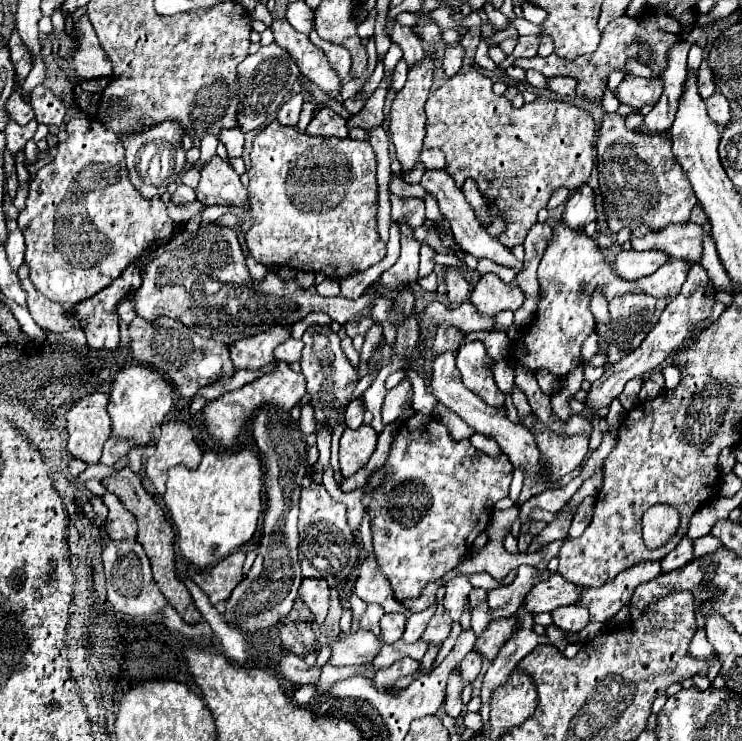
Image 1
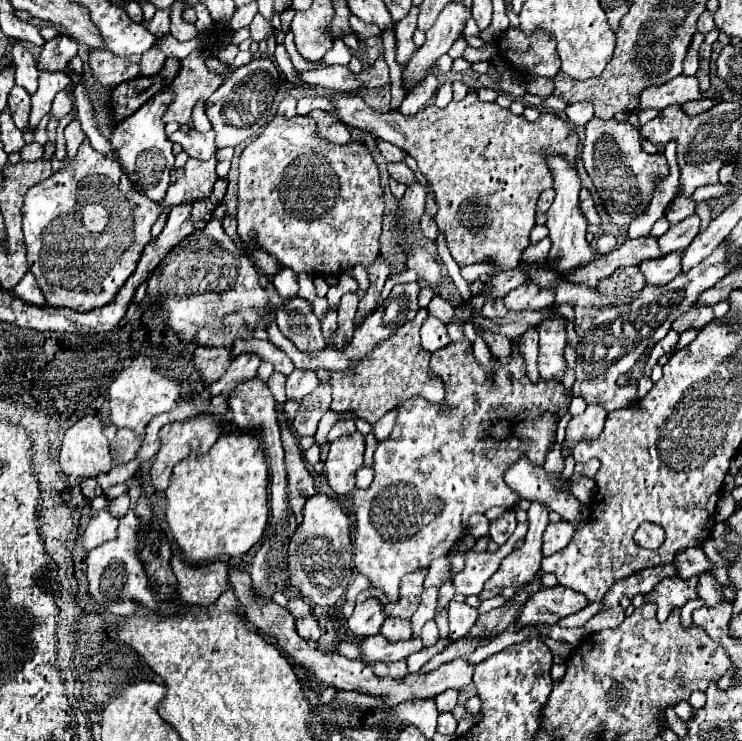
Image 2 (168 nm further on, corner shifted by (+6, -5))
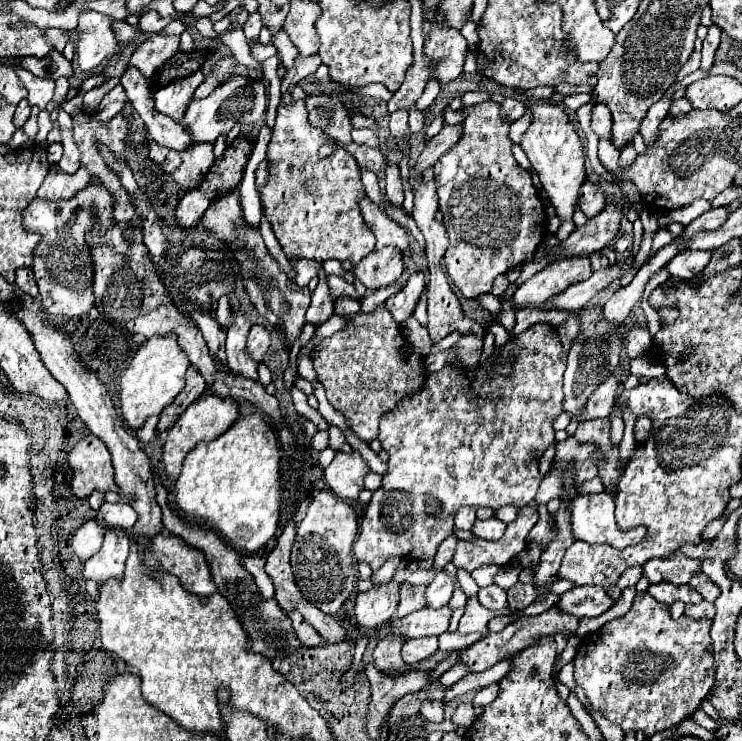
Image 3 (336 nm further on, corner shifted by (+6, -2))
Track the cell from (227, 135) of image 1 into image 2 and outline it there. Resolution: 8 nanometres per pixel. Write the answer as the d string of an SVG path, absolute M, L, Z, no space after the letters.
M213 129L207 133L197 133L197 131L175 131L169 135L169 139L173 143L179 143L183 147L183 151L189 153L189 157L197 157L197 159L209 159L217 155L217 145L215 145L215 133Z

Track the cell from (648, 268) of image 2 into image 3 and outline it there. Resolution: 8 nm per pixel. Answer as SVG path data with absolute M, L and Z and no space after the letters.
M685 250L685 252L679 252L667 264L667 270L671 276L691 280L709 264L709 258L711 258L711 250Z

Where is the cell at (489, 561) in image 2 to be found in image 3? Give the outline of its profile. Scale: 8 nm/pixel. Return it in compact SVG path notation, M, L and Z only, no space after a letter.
M533 506L519 508L517 518L511 524L507 524L507 530L499 540L483 540L483 538L459 540L455 548L453 564L457 568L465 568L467 572L473 572L475 568L485 564L505 566L513 562L513 558L517 558L517 554L525 550L527 534L537 524L537 520L539 520L537 508Z

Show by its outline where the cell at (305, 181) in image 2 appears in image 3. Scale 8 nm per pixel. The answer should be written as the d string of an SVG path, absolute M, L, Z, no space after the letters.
M293 100L289 104L279 104L277 108L277 122L275 130L271 134L271 142L267 148L269 158L269 180L261 190L261 204L267 220L273 226L273 232L291 260L307 258L315 262L325 262L329 258L333 260L349 260L351 264L357 264L361 258L365 258L369 252L375 250L375 238L369 226L365 224L361 210L357 206L357 200L365 196L365 188L359 178L359 166L351 158L351 154L339 146L337 152L331 158L321 160L319 158L319 146L323 144L335 144L333 140L325 138L325 134L317 128L313 128L307 120L307 108L303 100Z

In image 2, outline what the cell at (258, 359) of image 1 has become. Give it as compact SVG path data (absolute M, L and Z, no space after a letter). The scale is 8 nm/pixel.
M197 347L193 351L195 367L201 371L205 385L225 375L225 371L233 361L231 353L233 353L233 347Z

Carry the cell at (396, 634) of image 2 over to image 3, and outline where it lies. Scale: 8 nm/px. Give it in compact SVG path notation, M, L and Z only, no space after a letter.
M447 606L439 610L423 608L419 612L413 612L405 618L391 620L389 626L397 634L405 634L407 638L423 638L423 636L441 636L449 628L451 610Z

